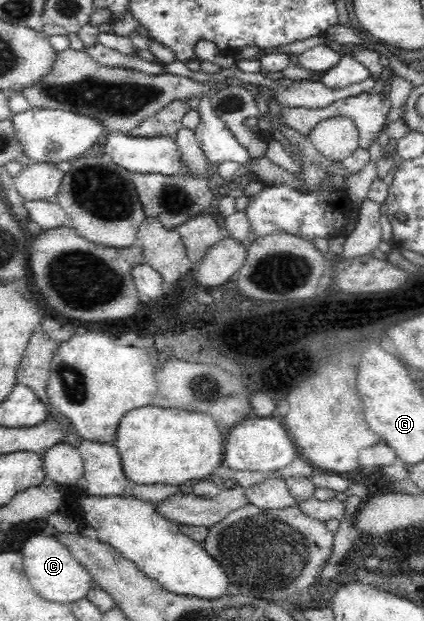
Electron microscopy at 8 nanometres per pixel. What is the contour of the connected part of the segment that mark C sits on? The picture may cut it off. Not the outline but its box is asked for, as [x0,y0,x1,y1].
[21,532,92,603]

